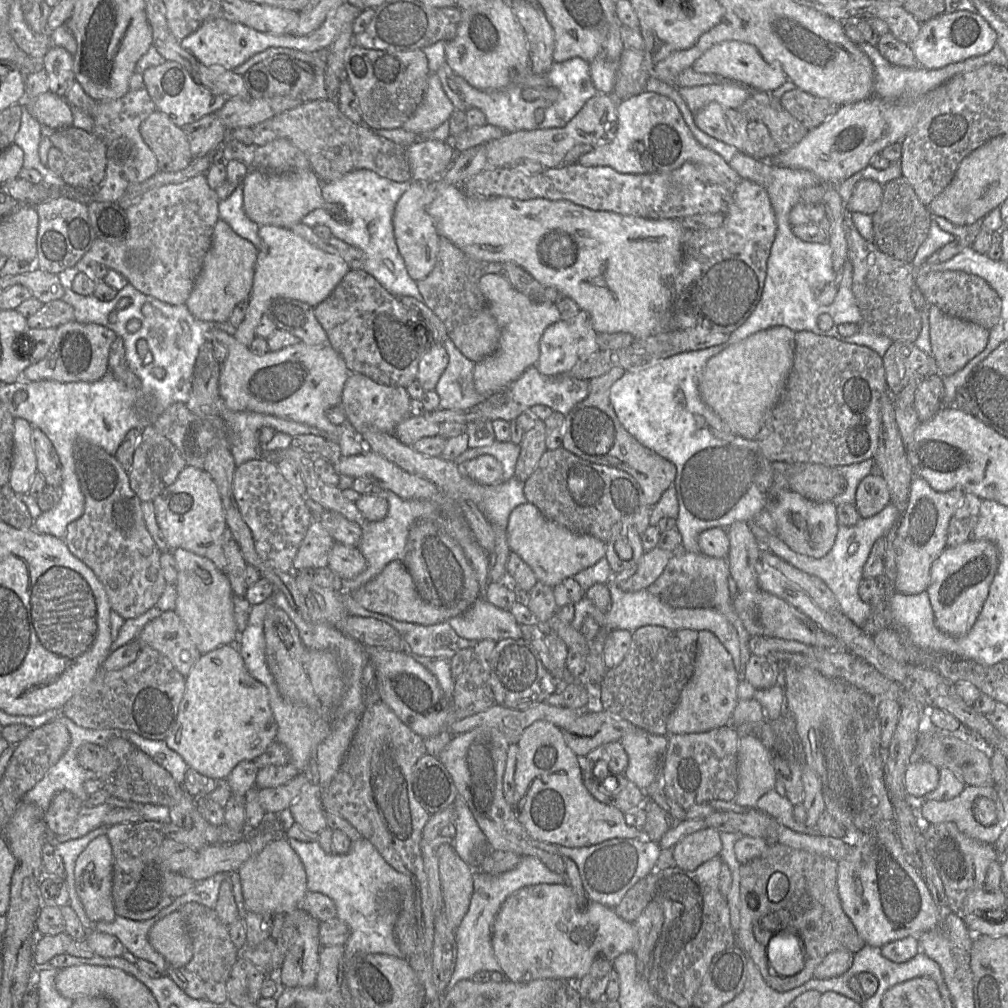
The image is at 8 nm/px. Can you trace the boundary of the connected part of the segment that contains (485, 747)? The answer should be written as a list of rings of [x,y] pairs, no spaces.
[[[478,727],[455,735],[439,753],[438,759],[451,775],[458,794],[465,801],[479,828],[485,835],[490,850],[511,851],[519,856],[538,858],[546,867],[561,875],[575,893],[580,907],[590,901],[583,888],[579,871],[571,859],[561,855],[557,845],[539,842],[528,835],[517,821],[513,808],[506,802],[503,794],[503,775],[509,743],[496,728]]]

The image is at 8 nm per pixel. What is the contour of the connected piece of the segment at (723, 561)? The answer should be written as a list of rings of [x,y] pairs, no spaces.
[[[677,550],[668,561],[661,575],[646,590],[651,594],[660,597],[669,605],[674,607],[685,607],[686,593],[688,593],[689,586],[691,586],[695,580],[703,580],[714,584],[715,595],[711,601],[711,607],[721,613],[727,614],[737,629],[740,642],[740,662],[741,665],[745,666],[752,655],[748,646],[751,635],[743,627],[737,614],[733,614],[732,600],[738,591],[736,584],[730,575],[727,557],[716,558],[707,556],[703,553],[692,553]]]

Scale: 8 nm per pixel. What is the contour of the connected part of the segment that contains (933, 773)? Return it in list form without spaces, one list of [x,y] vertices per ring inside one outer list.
[[[921,760],[912,761],[905,773],[905,790],[913,801],[921,801],[937,786],[940,769],[935,765]]]

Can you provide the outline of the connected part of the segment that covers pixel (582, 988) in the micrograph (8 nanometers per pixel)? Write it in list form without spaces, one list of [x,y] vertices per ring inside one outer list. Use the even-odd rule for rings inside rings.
[[[605,957],[597,958],[591,965],[589,972],[580,978],[575,985],[580,997],[596,1003],[605,993],[612,970],[613,961]]]

